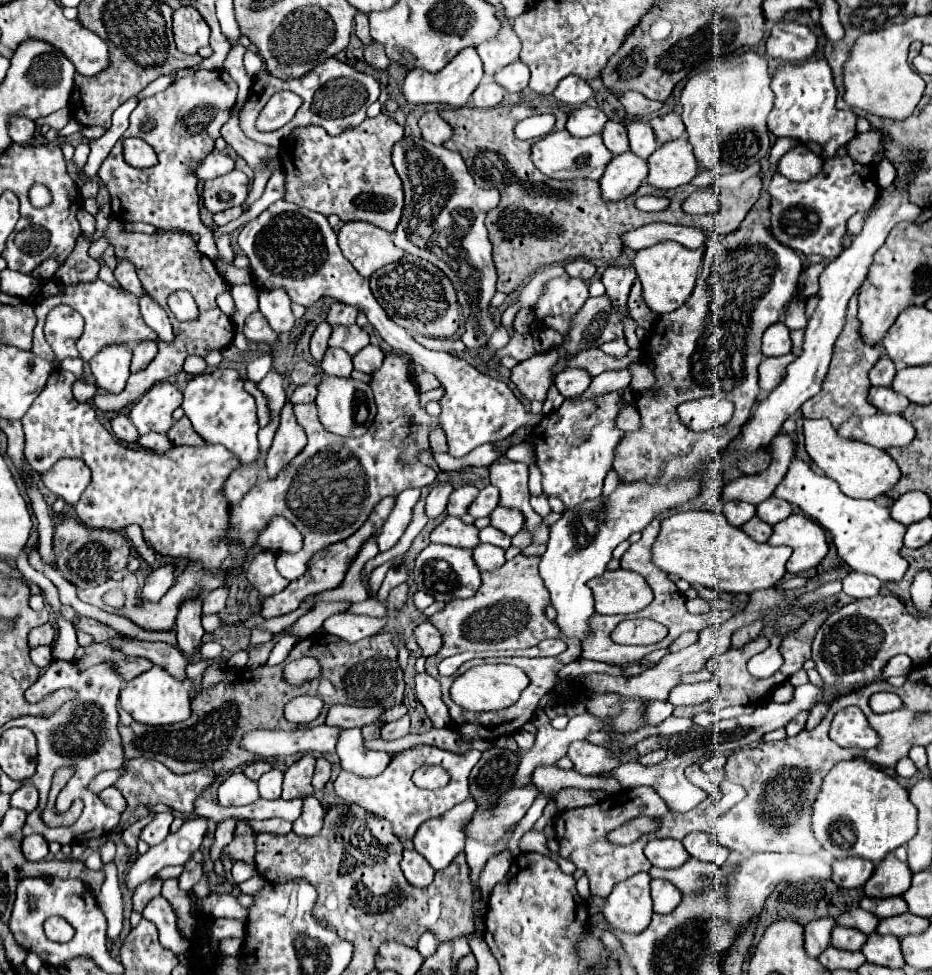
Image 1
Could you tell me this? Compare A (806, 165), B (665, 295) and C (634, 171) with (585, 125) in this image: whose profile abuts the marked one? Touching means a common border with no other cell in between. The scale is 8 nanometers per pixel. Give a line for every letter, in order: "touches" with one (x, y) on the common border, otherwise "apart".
A: apart
B: apart
C: apart

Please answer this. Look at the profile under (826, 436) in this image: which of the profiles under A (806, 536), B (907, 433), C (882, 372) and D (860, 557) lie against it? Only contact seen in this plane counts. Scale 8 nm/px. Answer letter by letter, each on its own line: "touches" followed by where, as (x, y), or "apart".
A: apart
B: touches (860, 441)
C: apart
D: touches (838, 485)

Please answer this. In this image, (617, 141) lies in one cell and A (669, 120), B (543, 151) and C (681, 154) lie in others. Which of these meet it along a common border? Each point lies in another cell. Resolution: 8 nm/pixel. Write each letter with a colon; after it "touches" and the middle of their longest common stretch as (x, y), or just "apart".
A: apart
B: touches (606, 145)
C: apart

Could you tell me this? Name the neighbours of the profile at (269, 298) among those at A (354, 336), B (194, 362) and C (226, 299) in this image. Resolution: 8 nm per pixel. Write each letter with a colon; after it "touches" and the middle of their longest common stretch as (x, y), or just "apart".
A: apart
B: apart
C: apart

